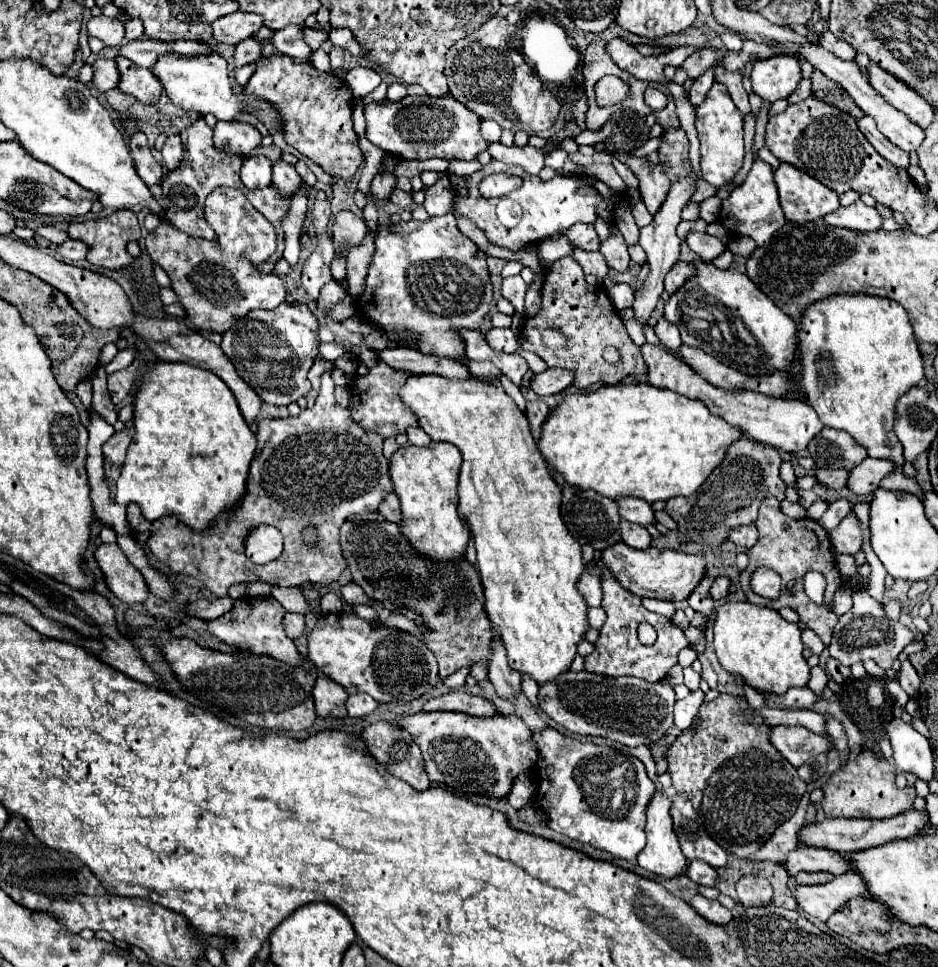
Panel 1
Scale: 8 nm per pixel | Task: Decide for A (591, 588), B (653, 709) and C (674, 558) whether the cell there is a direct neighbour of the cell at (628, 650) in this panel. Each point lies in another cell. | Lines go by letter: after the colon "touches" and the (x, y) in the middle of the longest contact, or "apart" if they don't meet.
A: touches (602, 591)
B: touches (624, 675)
C: touches (620, 584)

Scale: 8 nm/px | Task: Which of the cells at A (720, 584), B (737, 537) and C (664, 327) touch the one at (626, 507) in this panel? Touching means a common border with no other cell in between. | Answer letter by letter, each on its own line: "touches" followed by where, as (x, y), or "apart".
A: apart
B: apart
C: apart

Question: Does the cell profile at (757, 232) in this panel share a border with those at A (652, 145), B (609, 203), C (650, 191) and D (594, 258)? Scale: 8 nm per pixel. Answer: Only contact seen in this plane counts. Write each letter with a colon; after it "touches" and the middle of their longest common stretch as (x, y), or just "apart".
A: apart
B: apart
C: apart
D: apart

